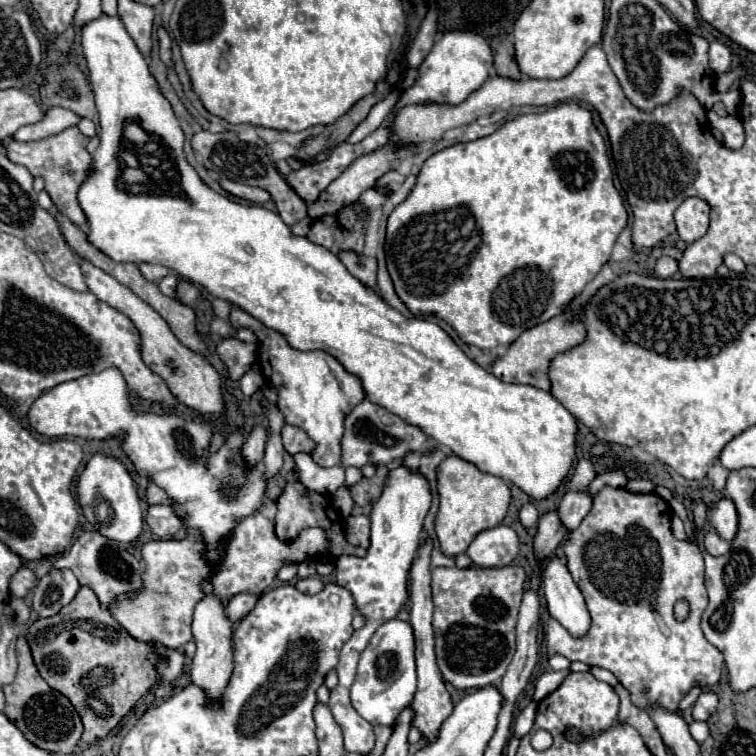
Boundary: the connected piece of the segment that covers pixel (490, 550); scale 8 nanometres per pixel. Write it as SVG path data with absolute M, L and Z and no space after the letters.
M497 525L481 531L467 549L471 561L479 567L505 567L519 553L519 539L511 527Z

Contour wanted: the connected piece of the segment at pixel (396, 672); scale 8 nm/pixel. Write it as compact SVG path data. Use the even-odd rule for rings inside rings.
M391 619L385 621L371 637L369 645L365 647L355 683L351 687L351 703L357 713L367 719L371 725L393 725L399 709L407 707L413 701L417 677L415 677L415 641L413 629L409 623Z

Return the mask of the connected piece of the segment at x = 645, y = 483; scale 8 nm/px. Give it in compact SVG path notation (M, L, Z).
M631 479L625 487L627 491L633 491L633 493L653 493L655 491L655 483L649 481L649 479Z

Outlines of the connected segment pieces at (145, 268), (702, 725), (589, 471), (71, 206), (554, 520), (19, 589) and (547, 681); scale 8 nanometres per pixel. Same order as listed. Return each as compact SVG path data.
M151 263L139 265L139 271L143 273L145 279L149 279L149 281L153 281L153 283L157 283L157 281L161 281L165 275L169 275L169 269L167 269L167 267L163 267L163 265L151 265Z
M693 721L689 725L689 731L691 731L691 735L693 735L693 739L697 743L703 743L709 737L709 729L707 729L707 723L705 721Z
M581 459L577 461L575 465L575 475L573 479L567 483L567 489L587 489L587 485L593 481L593 477L597 475L597 469L595 469L595 463L591 459Z
M67 127L65 131L45 137L41 141L19 143L13 139L7 143L7 157L17 165L27 167L33 177L41 177L45 181L45 191L49 193L57 209L79 227L87 225L83 221L83 209L79 209L77 203L77 189L83 183L83 177L87 177L87 169L91 167L91 155L85 149L87 143L89 137L85 137L77 127Z
M547 511L541 515L535 535L535 555L539 559L547 559L553 555L555 547L567 537L567 529L563 527L557 511Z
M21 565L17 569L17 573L11 577L11 583L9 583L9 591L15 595L15 597L25 597L33 587L35 587L35 573L27 567L27 565Z
M563 669L563 671L547 671L539 677L537 685L535 685L535 701L541 701L543 697L547 697L547 693L553 693L561 683L563 679L569 675L569 669Z

